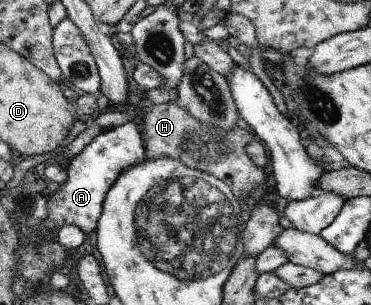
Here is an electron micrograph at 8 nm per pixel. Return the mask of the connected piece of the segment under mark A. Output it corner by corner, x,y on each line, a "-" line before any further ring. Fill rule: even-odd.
139,116
119,127
106,128
84,150
68,159
68,180
52,194
52,198
48,198
48,216
44,220
46,228
52,227
53,224
59,226
58,228
64,224
73,224
86,234
95,230
110,187
131,166
139,165
148,159
145,155
140,120
142,118

